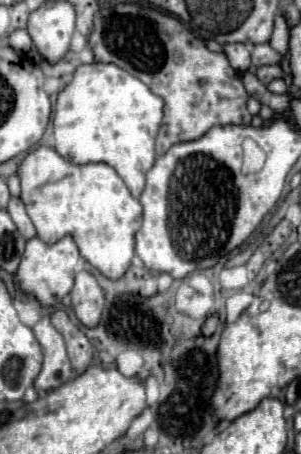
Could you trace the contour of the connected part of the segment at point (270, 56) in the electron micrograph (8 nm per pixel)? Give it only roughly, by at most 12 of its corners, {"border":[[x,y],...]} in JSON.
{"border":[[269,43],[251,47],[255,67],[279,63],[281,57]]}

